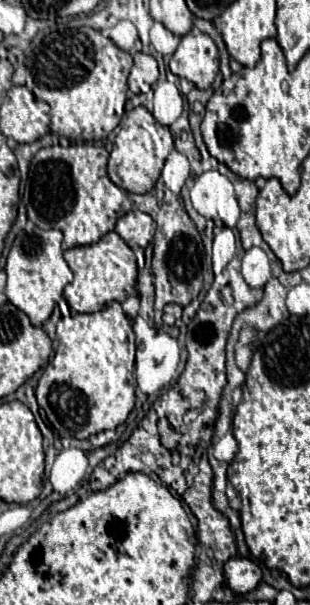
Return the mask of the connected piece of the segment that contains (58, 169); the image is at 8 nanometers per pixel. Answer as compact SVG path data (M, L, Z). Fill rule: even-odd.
M50 145L40 149L30 161L30 195L24 199L24 205L28 209L28 219L40 229L60 229L64 233L62 241L64 249L96 243L102 235L112 231L116 221L124 217L132 207L128 193L116 187L108 179L106 163L108 163L108 151L96 145L68 145L68 147Z

